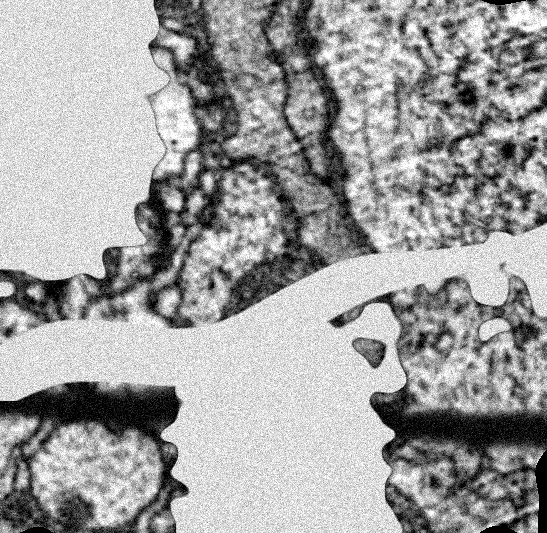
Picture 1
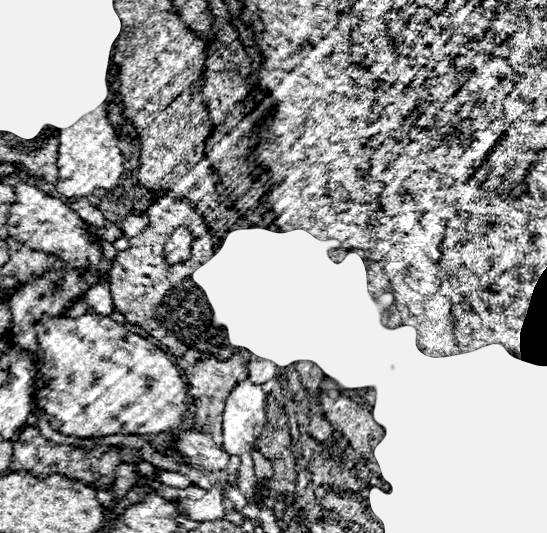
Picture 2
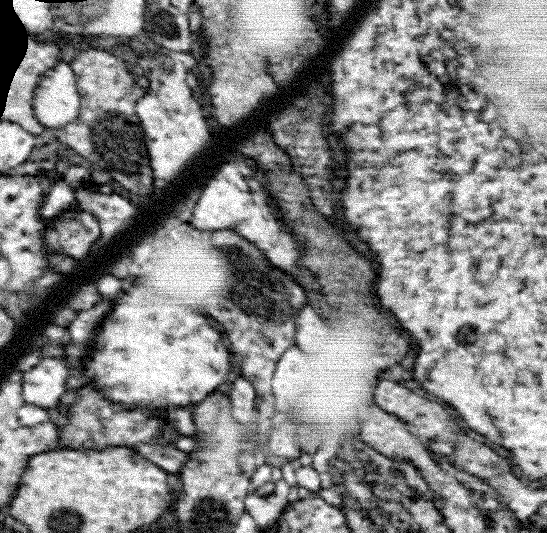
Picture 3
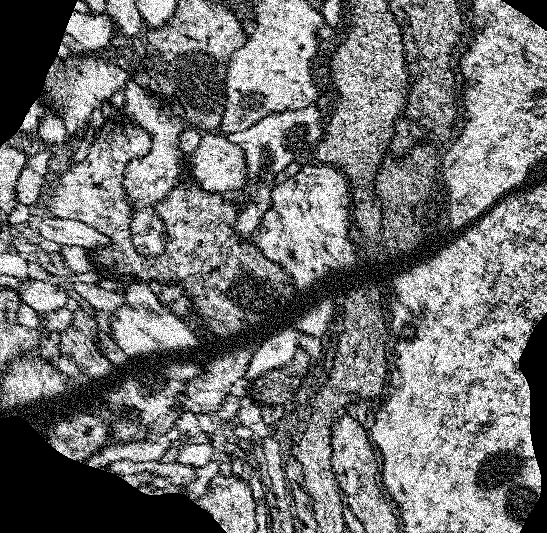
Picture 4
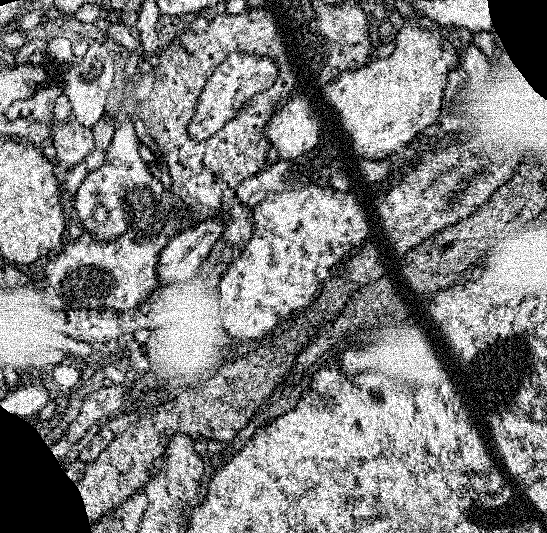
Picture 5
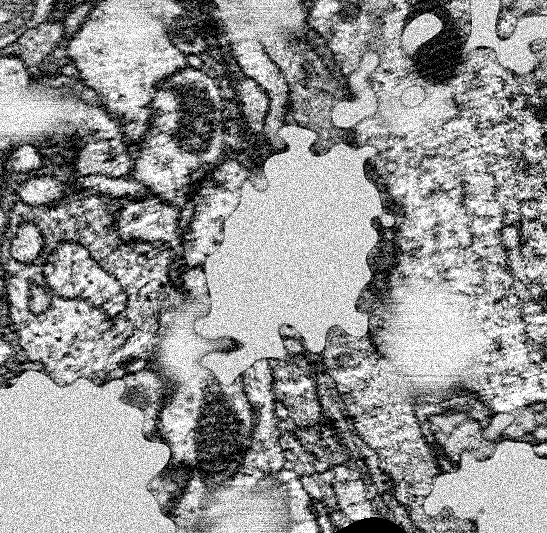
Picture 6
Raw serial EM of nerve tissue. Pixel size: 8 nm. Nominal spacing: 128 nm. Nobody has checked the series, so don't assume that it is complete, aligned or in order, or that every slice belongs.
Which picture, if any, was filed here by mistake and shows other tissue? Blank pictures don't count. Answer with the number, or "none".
none

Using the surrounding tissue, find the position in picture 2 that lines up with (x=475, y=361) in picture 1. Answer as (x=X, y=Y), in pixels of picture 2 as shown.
(x=416, y=310)

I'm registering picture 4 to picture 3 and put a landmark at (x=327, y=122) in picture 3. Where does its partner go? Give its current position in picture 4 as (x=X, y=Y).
(x=420, y=170)

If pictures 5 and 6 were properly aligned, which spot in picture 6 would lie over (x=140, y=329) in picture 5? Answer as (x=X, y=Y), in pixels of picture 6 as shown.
(x=275, y=422)

